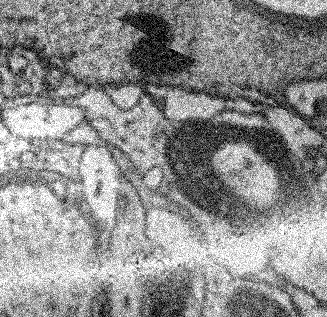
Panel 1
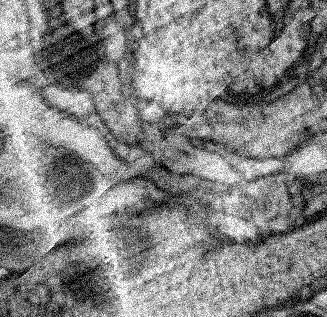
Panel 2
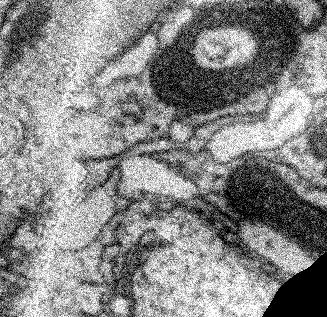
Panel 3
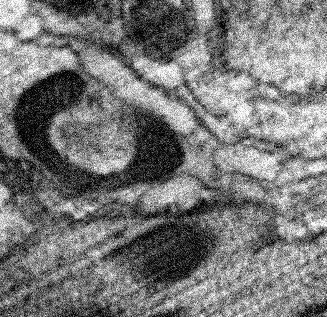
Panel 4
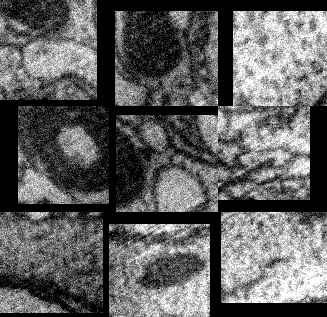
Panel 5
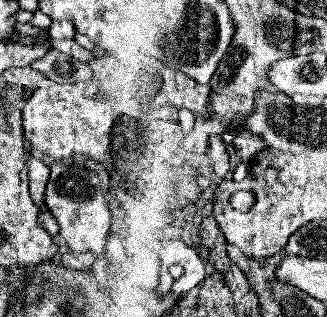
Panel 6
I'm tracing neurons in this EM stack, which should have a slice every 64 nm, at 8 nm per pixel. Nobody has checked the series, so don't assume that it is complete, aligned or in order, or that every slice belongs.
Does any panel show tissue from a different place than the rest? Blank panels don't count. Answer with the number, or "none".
6

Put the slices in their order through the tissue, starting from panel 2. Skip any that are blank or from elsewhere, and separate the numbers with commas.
2, 4, 1, 3, 5

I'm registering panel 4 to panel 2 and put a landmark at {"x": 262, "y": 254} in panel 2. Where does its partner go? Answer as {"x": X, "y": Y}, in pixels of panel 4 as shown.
{"x": 312, "y": 254}

